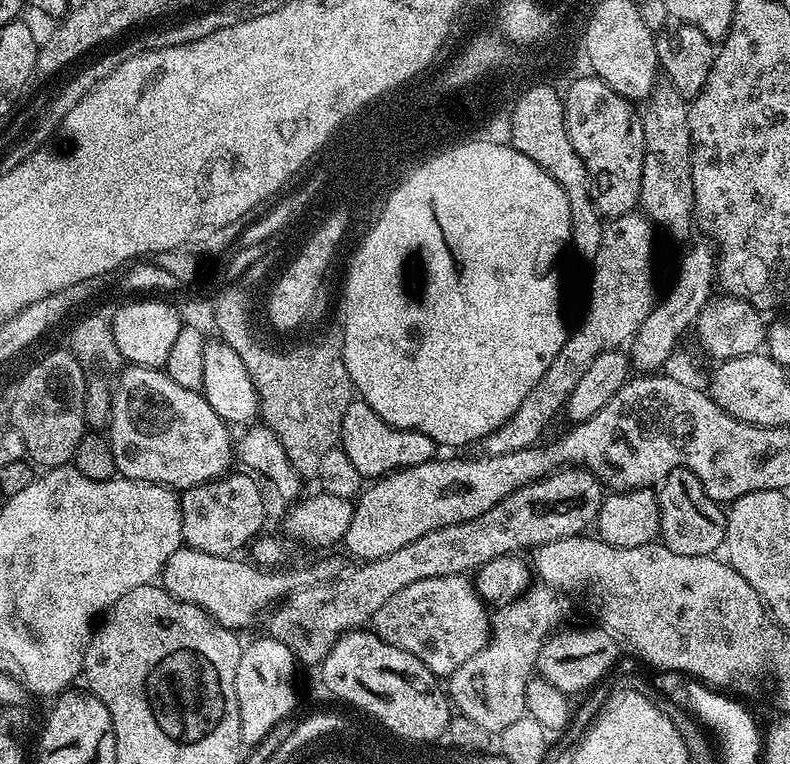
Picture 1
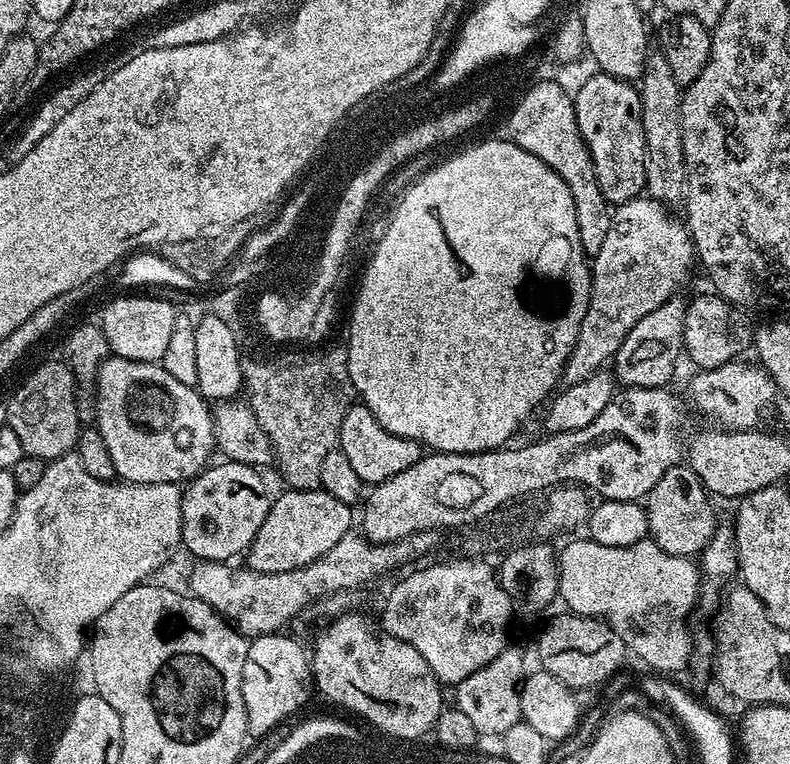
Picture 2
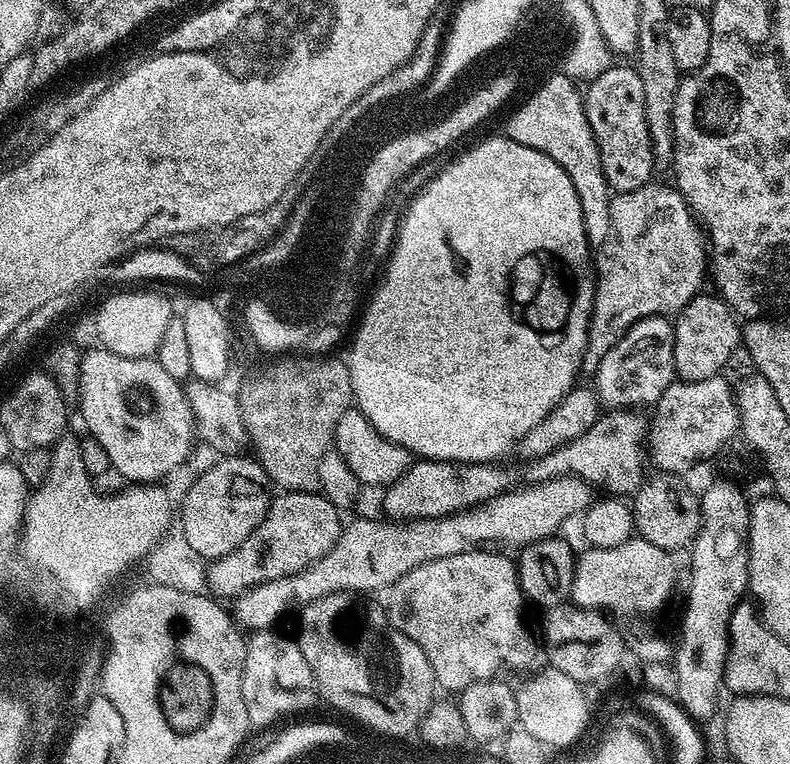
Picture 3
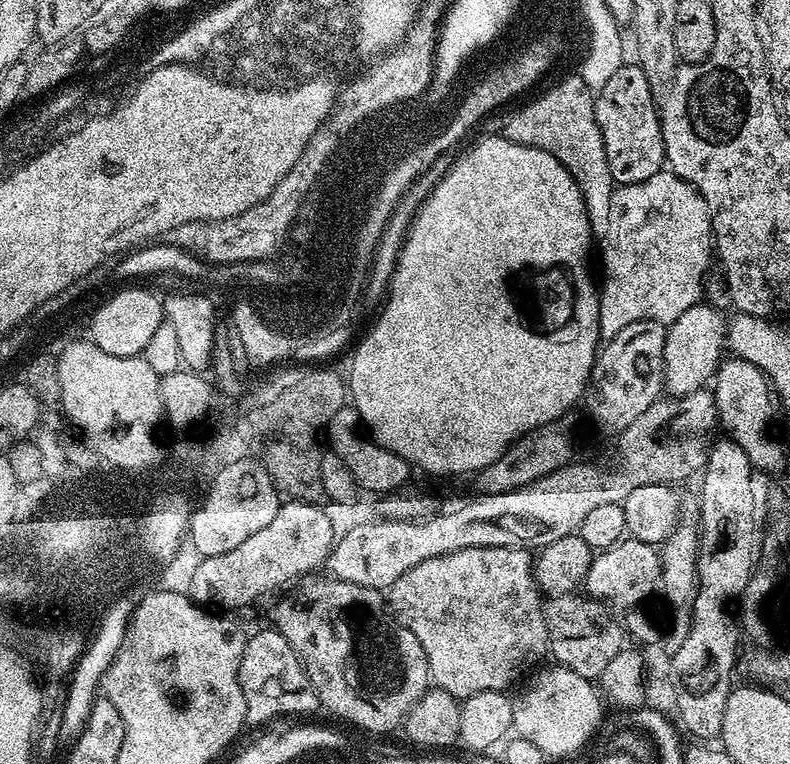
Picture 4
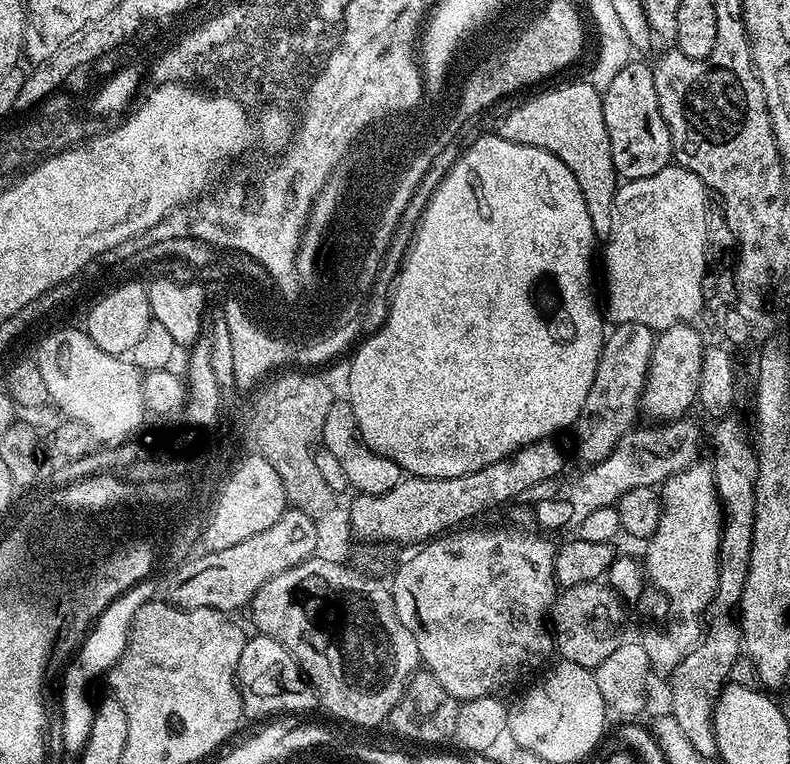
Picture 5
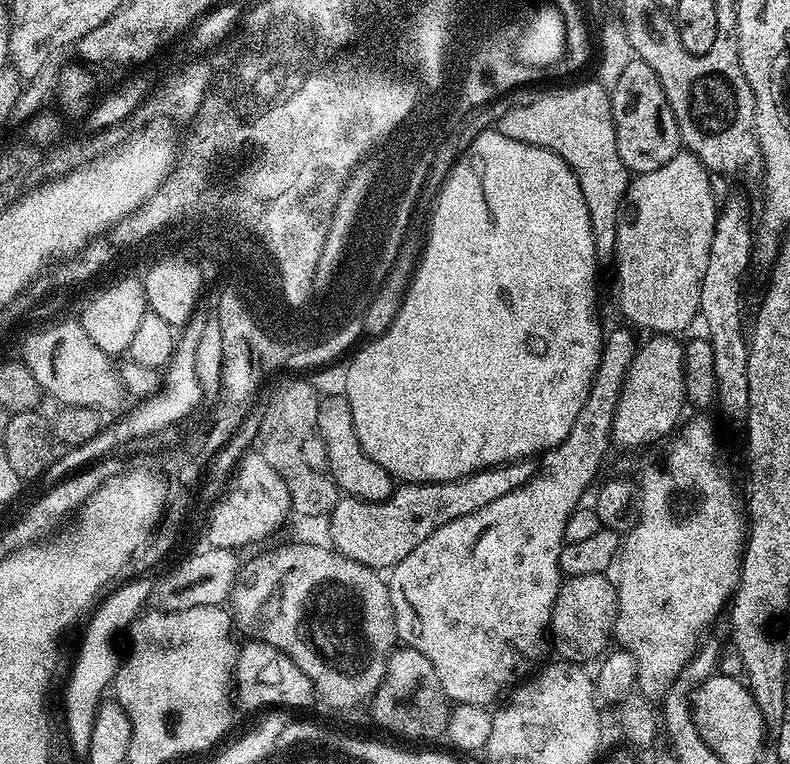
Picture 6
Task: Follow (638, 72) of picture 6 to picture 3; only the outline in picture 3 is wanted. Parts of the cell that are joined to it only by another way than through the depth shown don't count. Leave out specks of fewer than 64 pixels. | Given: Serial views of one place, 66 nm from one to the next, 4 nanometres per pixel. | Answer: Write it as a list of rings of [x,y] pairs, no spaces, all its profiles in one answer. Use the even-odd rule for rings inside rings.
[[[624,64],[611,66],[595,77],[583,93],[586,118],[598,142],[602,170],[613,193],[638,190],[653,183],[652,168],[657,167],[652,153],[650,130],[646,126],[646,102],[642,91],[642,78],[635,67]]]

